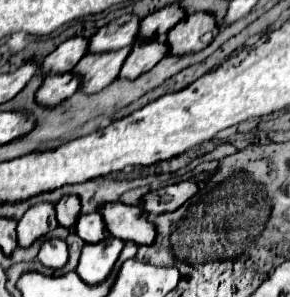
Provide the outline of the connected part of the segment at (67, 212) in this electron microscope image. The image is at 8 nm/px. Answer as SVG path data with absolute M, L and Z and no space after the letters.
M65 195L65 197L55 205L55 209L57 209L57 221L59 221L59 225L71 229L71 227L75 225L75 219L77 219L79 211L81 211L79 197L77 197L77 195Z

